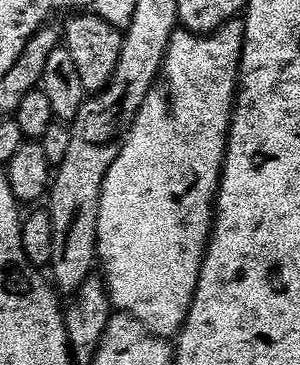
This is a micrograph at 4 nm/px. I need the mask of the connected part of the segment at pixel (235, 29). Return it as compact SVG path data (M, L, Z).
M240 18L230 19L220 28L207 34L197 34L187 30L173 32L164 55L162 69L162 81L164 80L165 86L168 87L168 100L172 103L172 108L168 108L167 98L159 96L159 91L149 92L132 120L128 135L124 137L124 142L118 150L118 158L114 158L114 162L110 162L110 170L106 170L106 178L102 178L102 190L98 202L98 226L96 227L96 254L99 271L103 275L104 285L108 287L108 297L112 299L113 309L132 316L140 324L141 329L147 330L157 337L172 338L179 333L196 289L200 263L204 257L204 248L208 244L208 233L211 232L214 223L214 197L216 187L220 184L220 167L224 165L224 148L228 145L228 127L232 121L232 105L240 75L240 51L243 41L244 21Z

